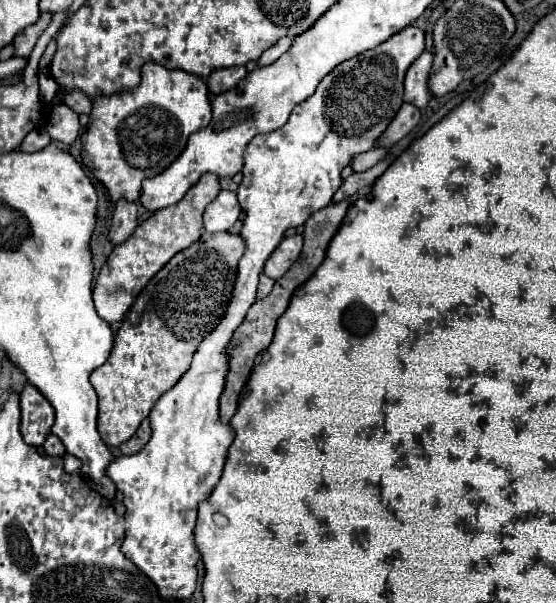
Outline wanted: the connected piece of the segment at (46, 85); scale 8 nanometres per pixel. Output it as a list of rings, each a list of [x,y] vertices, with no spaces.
[[[43,69],[43,71],[39,71],[39,83],[41,83],[41,99],[45,101],[45,105],[49,105],[51,107],[51,99],[53,99],[53,95],[57,93],[57,83],[55,83],[55,79],[49,75],[49,69]]]

